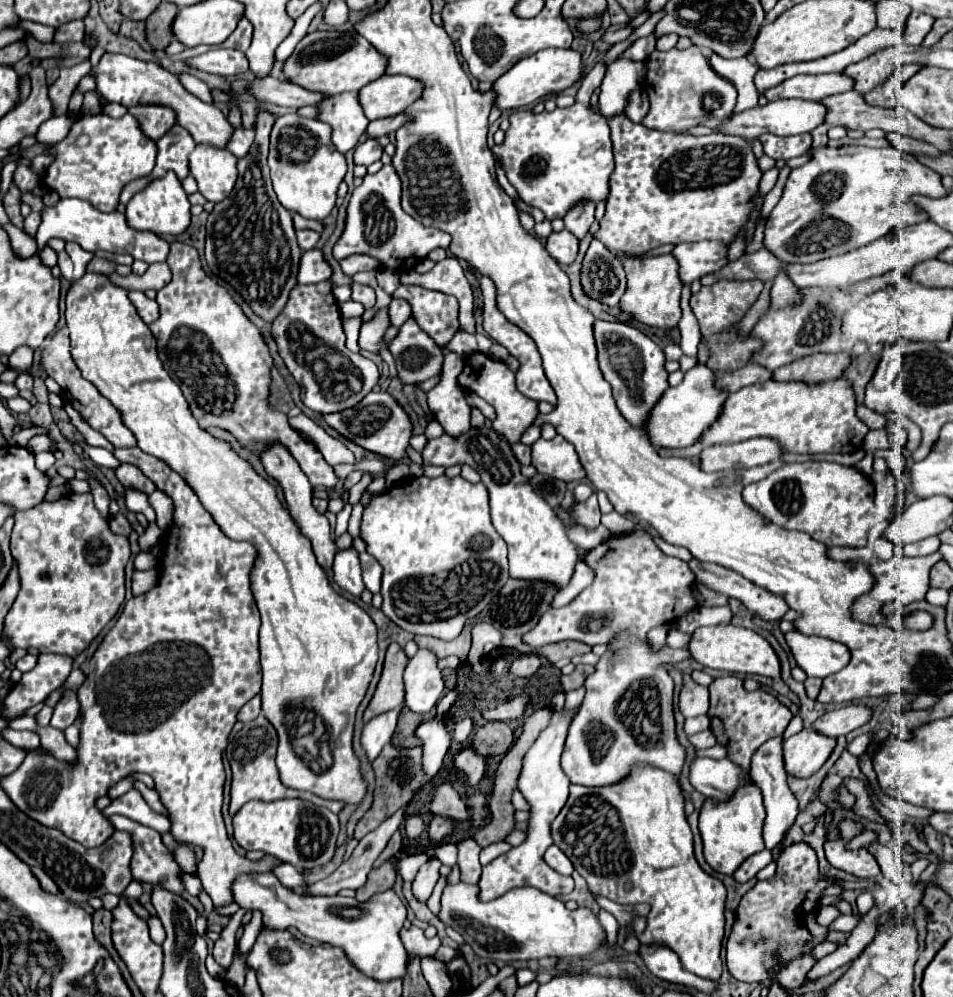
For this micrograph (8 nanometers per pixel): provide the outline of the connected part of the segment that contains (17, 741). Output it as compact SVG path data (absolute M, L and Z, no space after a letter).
M6 729L6 731L2 731L2 737L6 741L10 741L14 747L22 747L22 749L36 749L40 745L40 737L34 731Z

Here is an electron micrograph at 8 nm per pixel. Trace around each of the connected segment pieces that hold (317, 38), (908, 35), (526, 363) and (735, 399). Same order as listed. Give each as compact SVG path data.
M316 31L308 33L290 55L284 65L284 73L288 81L302 85L308 91L320 91L326 95L336 95L344 91L360 91L364 85L376 81L386 73L388 59L376 51L372 43L368 43L356 31Z
M912 11L910 19L908 19L908 25L906 25L906 33L904 33L902 43L904 43L904 45L914 45L914 47L918 47L918 45L922 43L922 39L926 37L926 33L932 29L934 21L936 21L936 19L932 19L930 15Z
M482 277L480 279L480 289L482 289L482 295L484 295L484 331L494 339L498 341L500 345L504 345L510 355L514 355L518 361L520 361L520 369L516 373L516 385L518 385L518 391L524 393L526 397L530 399L536 399L536 401L548 401L550 405L556 405L556 393L554 389L550 387L546 375L544 375L544 369L542 369L542 361L540 361L540 353L532 341L532 337L528 337L520 327L516 327L514 323L510 323L496 307L496 287L494 283L490 281L490 277Z
M844 377L824 383L764 381L732 393L718 421L688 449L660 449L664 457L694 457L706 445L736 443L752 437L778 439L788 453L852 453L862 449L868 427L856 417L856 395Z

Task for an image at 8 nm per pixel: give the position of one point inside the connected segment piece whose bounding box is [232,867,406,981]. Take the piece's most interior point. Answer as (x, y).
(368, 932)

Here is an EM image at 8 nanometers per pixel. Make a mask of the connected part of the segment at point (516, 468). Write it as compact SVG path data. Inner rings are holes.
M486 425L470 427L470 431L460 437L444 433L438 439L430 439L422 451L422 457L426 465L470 465L480 473L482 483L490 491L492 525L508 545L510 577L542 579L558 585L560 589L568 585L578 561L578 547L568 539L566 527L556 511L534 493L530 479L520 473L520 463L508 441Z

